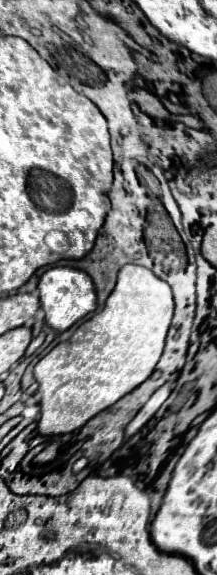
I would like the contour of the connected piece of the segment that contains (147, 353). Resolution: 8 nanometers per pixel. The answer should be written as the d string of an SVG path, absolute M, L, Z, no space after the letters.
M123 265L105 307L81 323L69 341L57 343L35 365L33 373L39 383L37 397L41 405L37 431L41 435L77 431L85 421L141 385L153 373L163 353L171 317L173 291L169 283L143 265Z

